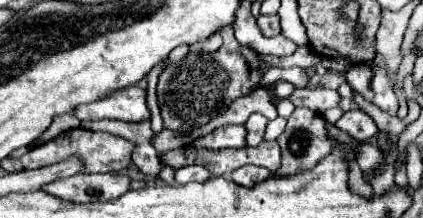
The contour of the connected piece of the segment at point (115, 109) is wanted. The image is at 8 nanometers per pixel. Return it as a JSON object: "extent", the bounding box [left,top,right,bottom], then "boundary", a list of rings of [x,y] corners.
{"extent":[74,85,150,123],"boundary":[[[132,85],[116,97],[106,97],[104,101],[96,101],[92,105],[80,105],[74,113],[80,121],[84,119],[118,119],[128,123],[150,121],[150,109],[146,105],[146,91],[138,85]]]}

